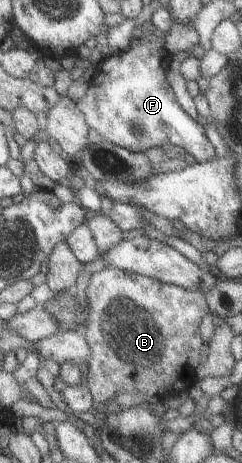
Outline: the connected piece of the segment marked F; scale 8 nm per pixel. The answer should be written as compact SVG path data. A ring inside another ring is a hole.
M146 29L144 36L141 39L131 40L131 45L125 51L119 51L107 56L97 65L96 75L90 82L85 97L81 97L76 102L77 108L83 113L88 129L94 129L103 141L109 141L115 146L129 149L131 152L145 152L153 147L171 144L183 147L189 155L193 155L193 158L198 163L209 161L209 159L216 157L215 147L211 145L209 139L205 136L203 126L180 107L173 89L166 79L170 65L169 53L167 53L164 44L165 40L158 39L151 32L151 29ZM133 123L139 125L139 129L141 129L139 135L135 135L131 131Z

